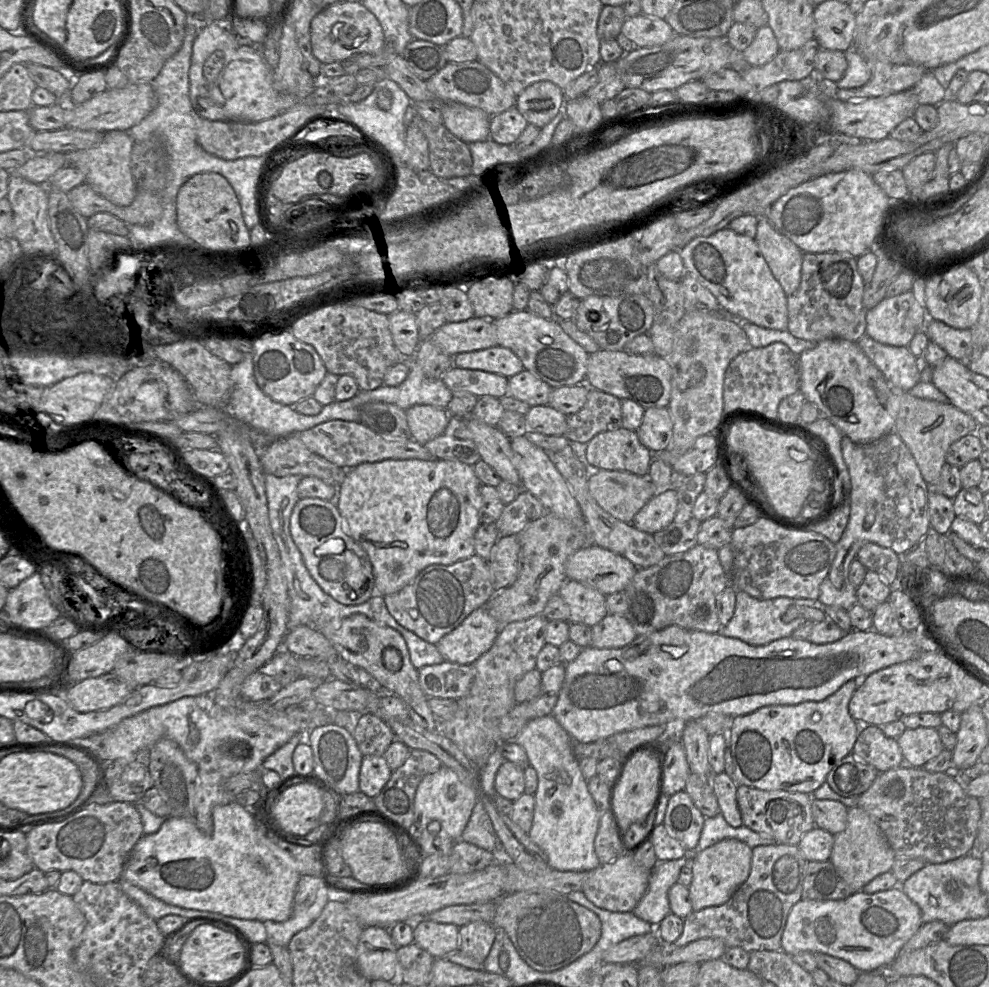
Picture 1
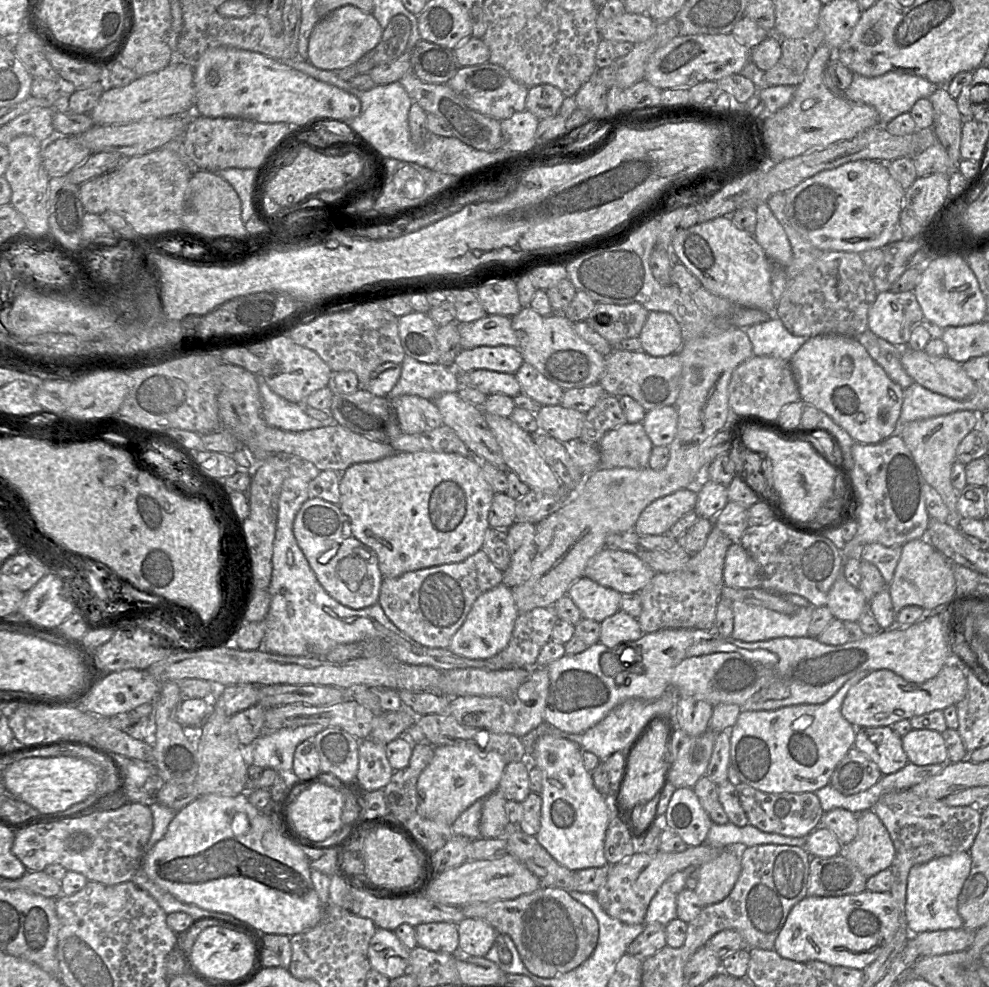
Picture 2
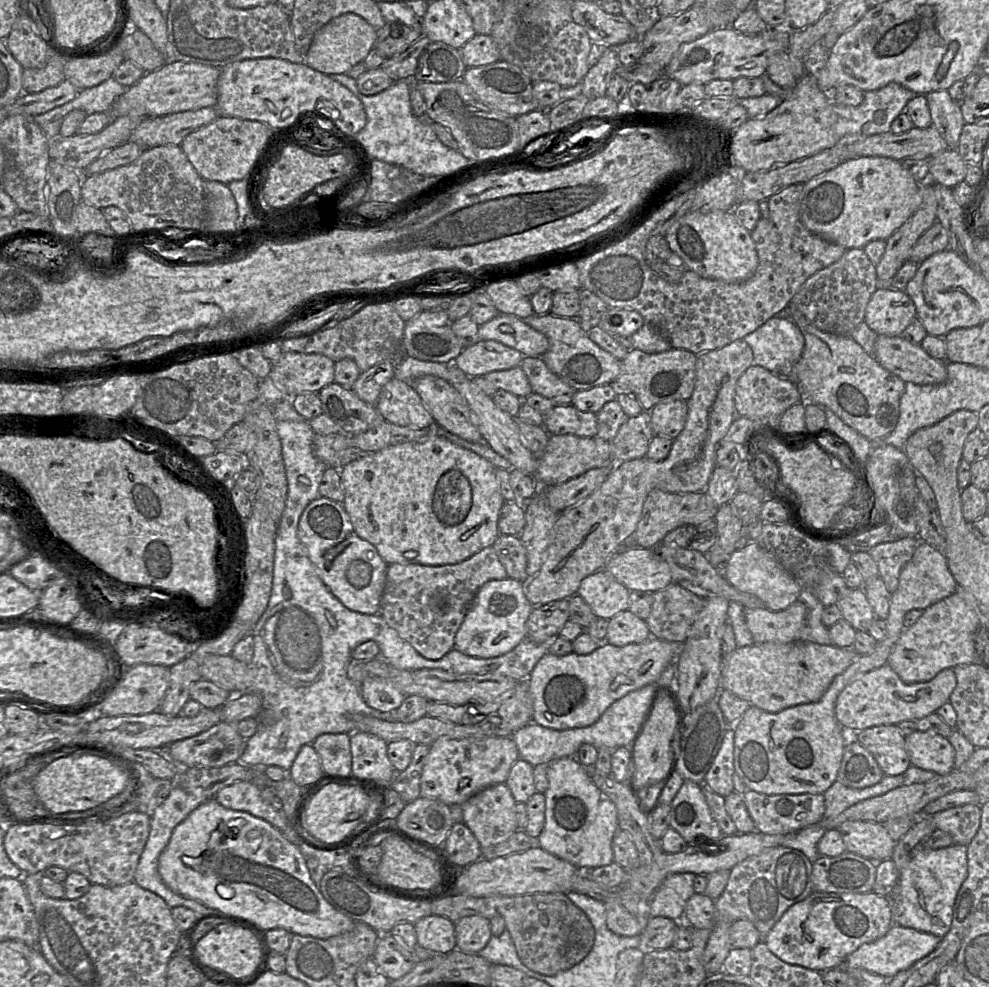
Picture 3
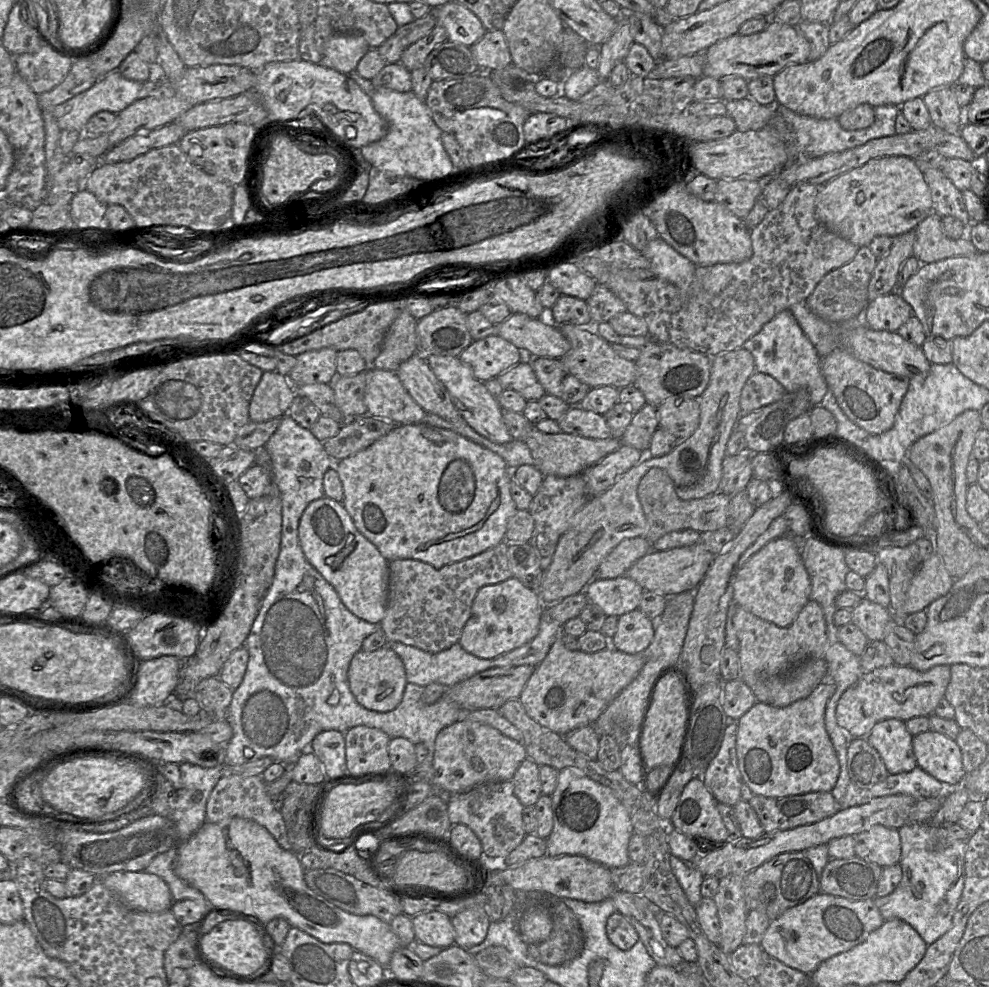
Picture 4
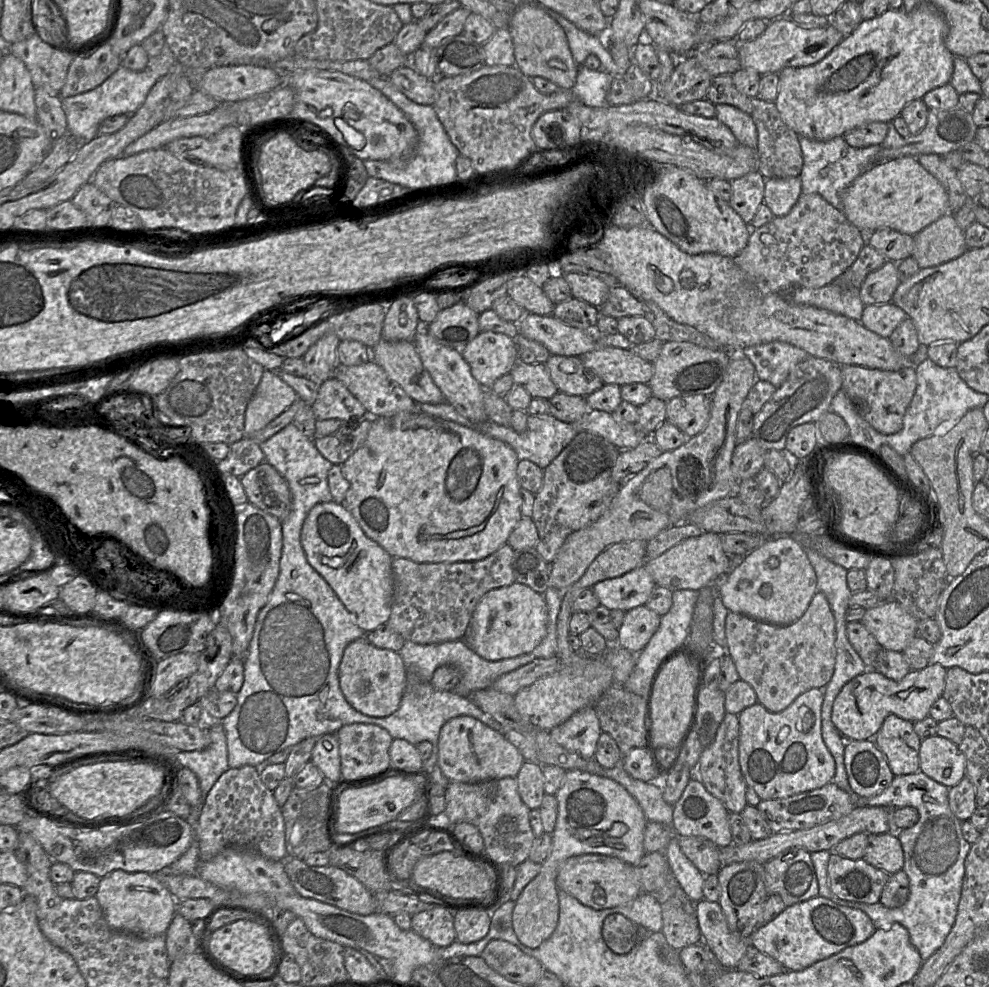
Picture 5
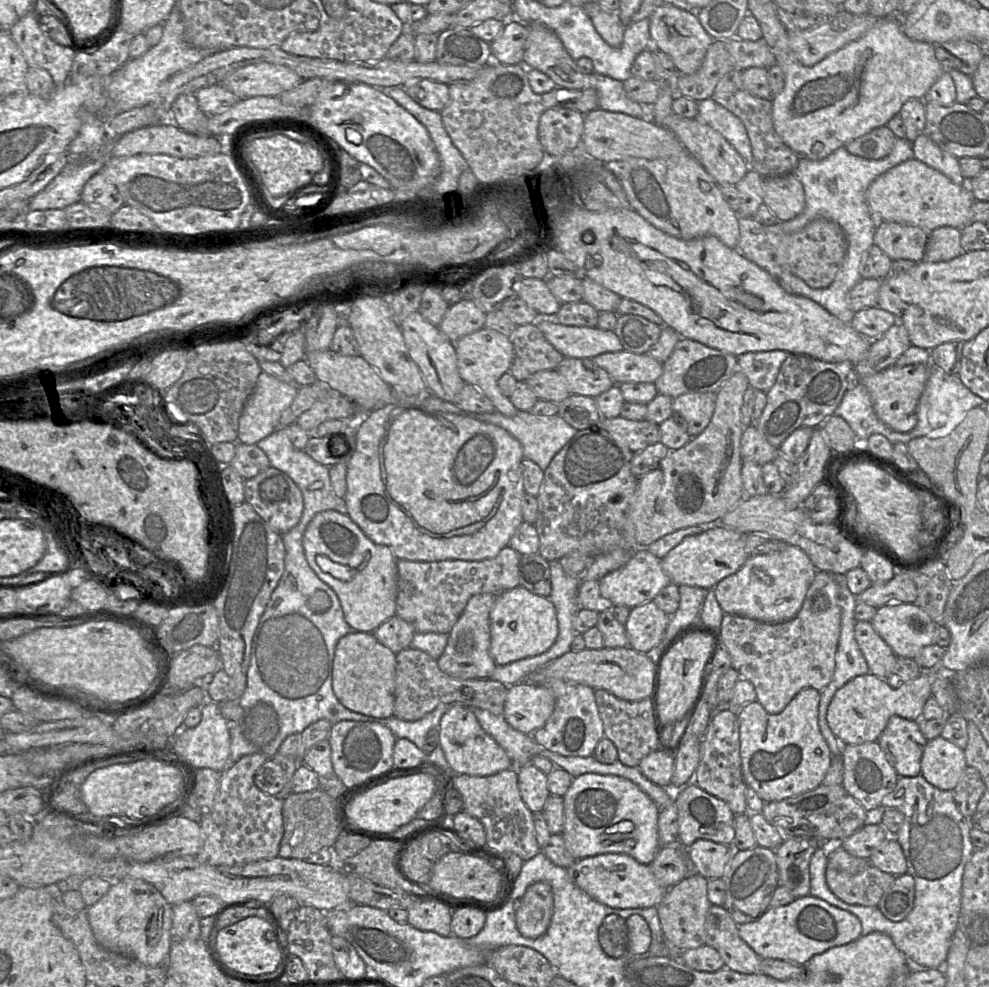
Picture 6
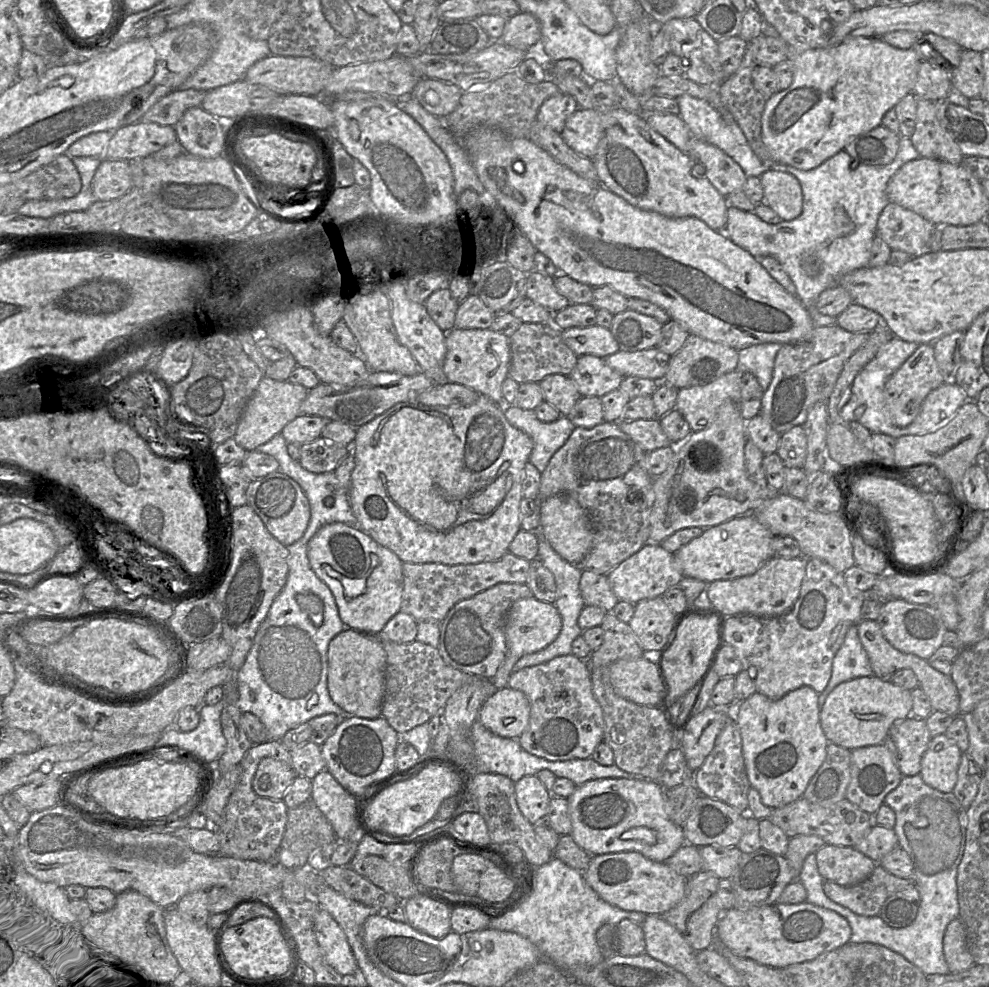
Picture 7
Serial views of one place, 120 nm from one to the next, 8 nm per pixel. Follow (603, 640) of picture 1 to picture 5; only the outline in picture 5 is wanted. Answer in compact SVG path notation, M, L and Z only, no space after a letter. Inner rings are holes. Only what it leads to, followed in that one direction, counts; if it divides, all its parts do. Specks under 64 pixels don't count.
M646 605L637 606L626 612L623 624L618 630L617 642L611 645L618 645L638 654L649 642L660 625L661 616L649 609Z

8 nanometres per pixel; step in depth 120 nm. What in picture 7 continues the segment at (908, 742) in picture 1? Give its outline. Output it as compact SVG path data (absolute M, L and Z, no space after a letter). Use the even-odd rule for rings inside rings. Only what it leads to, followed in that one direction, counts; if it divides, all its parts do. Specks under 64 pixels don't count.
M945 734L933 737L921 760L923 781L943 792L950 793L958 780L958 767L963 752Z

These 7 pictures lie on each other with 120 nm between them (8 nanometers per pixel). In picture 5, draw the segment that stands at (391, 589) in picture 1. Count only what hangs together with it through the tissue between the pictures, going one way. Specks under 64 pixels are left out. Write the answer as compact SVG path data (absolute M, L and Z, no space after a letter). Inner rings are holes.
M417 405L417 411L400 411L393 416L373 417L364 443L341 465L342 474L349 483L344 505L365 535L378 543L393 558L406 558L417 563L478 561L490 556L507 543L509 535L522 518L518 462L516 452L505 442L456 422L426 414L420 411Z

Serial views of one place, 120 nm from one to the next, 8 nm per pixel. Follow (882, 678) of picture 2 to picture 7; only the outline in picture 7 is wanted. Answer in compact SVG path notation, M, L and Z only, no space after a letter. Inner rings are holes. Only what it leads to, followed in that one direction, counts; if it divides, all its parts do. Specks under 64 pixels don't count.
M874 674L843 682L831 691L821 708L822 730L829 742L849 750L883 744L892 724L912 715L911 691Z

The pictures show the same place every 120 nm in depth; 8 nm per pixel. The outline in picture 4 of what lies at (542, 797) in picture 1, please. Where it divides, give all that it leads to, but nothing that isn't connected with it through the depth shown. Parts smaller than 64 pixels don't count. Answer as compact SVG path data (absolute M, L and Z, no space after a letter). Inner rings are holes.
M572 768L558 773L552 798L553 829L546 839L547 855L580 855L605 867L621 868L630 863L628 843L634 833L626 808L608 787Z

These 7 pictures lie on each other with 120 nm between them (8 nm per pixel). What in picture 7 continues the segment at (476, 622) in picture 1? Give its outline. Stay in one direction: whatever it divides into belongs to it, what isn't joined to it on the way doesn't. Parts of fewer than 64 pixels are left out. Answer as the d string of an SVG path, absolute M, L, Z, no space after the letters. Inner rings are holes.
M535 597L514 602L507 613L505 623L507 653L496 675L490 679L497 690L507 686L513 666L522 656L547 647L558 637L561 628L562 619L555 604L540 601Z

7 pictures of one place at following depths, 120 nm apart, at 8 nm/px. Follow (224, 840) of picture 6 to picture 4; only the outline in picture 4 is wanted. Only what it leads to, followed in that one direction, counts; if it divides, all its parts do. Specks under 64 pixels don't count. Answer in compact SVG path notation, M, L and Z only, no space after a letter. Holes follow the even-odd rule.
M232 775L224 776L218 781L207 801L206 822L219 823L234 817L255 821L268 830L281 848L292 851L284 820L266 793L266 783L262 776Z

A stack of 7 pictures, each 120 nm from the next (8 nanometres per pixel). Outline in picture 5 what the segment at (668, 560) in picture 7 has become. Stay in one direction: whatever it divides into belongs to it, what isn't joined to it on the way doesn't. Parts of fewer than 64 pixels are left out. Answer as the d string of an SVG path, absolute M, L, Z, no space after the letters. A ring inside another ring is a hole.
M642 564L622 576L596 583L592 590L602 606L627 612L645 605L655 586L652 576Z

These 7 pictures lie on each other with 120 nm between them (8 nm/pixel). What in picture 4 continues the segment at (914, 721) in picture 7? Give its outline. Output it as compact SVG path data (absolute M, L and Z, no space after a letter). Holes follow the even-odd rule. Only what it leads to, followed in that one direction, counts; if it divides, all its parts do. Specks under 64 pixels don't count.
M894 718L878 722L866 736L890 775L909 772L918 766L913 751L913 737L906 722Z

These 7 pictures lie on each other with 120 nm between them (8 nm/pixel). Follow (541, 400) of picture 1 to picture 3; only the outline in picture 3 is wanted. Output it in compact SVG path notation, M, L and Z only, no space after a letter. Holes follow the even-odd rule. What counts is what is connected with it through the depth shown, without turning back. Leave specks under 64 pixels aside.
M524 357L520 367L525 372L533 393L550 399L556 405L570 404L572 402L576 390L551 372L541 357Z

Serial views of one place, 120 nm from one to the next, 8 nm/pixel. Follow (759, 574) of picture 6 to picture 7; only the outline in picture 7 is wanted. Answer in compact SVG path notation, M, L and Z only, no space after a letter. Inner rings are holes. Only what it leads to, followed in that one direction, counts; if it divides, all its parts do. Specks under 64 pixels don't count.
M804 556L772 557L751 575L707 584L708 598L715 611L727 615L780 616L793 607L799 596L807 560Z

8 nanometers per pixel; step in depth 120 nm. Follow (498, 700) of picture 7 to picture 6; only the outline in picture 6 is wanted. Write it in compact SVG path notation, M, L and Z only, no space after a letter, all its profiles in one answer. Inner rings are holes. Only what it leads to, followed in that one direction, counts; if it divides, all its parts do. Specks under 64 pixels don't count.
M526 682L508 687L503 717L515 730L532 735L554 711L555 698L548 688Z

